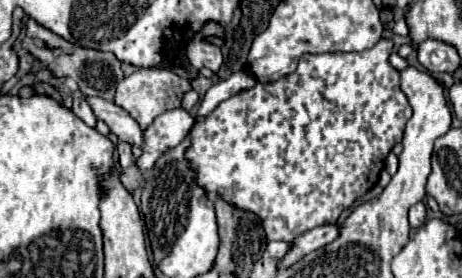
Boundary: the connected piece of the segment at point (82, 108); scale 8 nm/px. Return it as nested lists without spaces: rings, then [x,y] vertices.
[[[75,90],[75,92],[73,92],[73,112],[75,112],[85,124],[95,126],[95,120],[97,120],[97,118],[95,118],[95,114],[93,114],[89,102],[87,102],[87,96],[85,96],[81,90]]]

